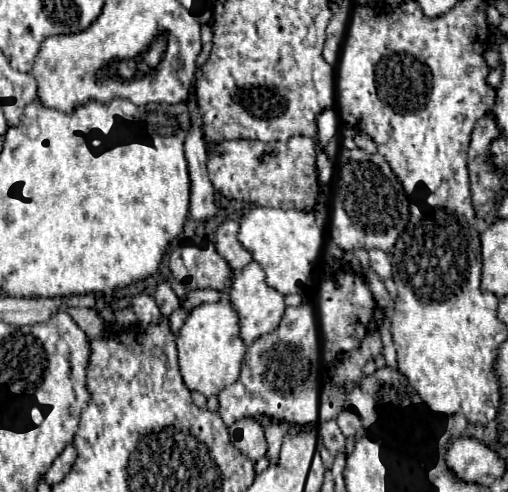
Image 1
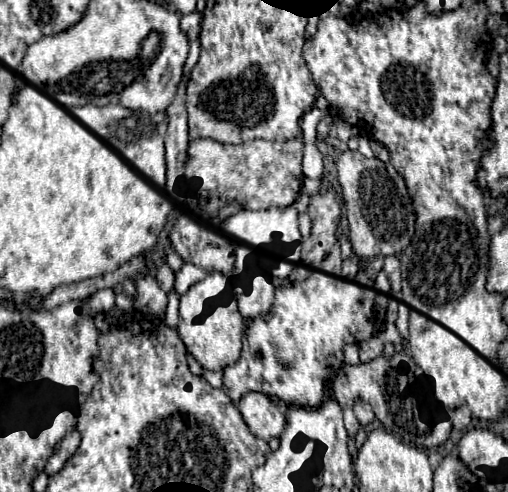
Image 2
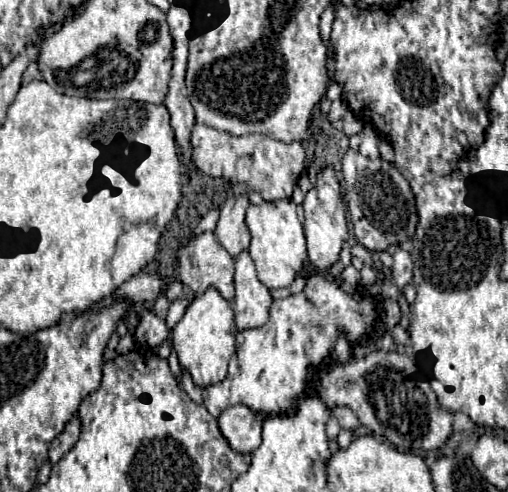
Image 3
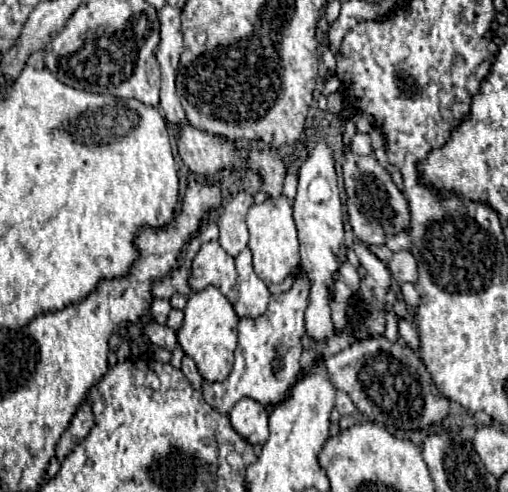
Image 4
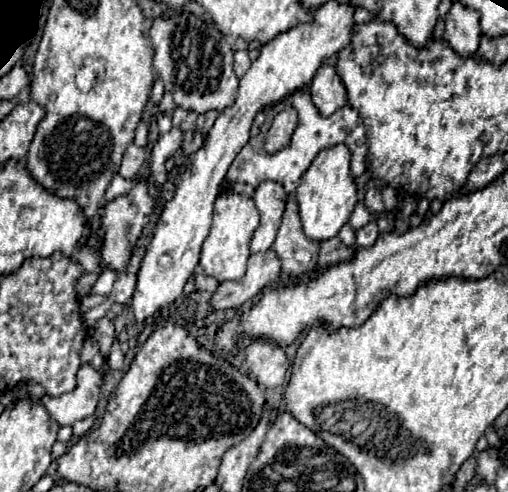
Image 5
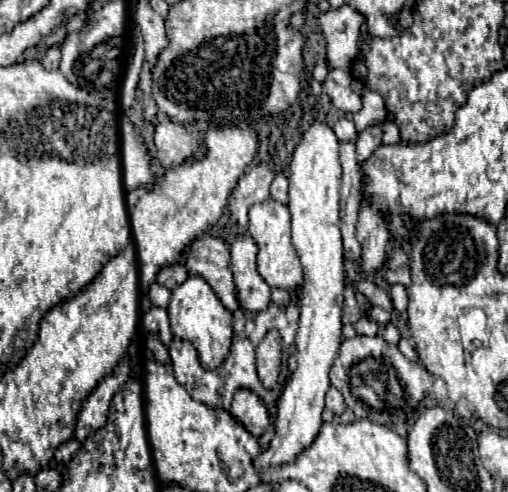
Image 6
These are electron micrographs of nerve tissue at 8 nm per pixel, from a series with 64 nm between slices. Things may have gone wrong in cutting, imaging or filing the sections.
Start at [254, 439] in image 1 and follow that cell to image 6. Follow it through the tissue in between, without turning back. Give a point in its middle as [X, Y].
[250, 409]

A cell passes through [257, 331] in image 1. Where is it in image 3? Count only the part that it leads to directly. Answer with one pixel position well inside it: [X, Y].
[254, 302]

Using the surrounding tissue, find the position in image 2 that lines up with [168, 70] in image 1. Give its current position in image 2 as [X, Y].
[158, 76]

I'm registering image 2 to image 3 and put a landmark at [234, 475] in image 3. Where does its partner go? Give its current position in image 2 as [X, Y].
[261, 458]

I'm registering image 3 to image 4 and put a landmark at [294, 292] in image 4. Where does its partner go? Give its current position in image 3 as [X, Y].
[301, 300]

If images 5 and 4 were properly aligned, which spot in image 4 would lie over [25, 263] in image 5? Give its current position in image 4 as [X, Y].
[446, 129]

